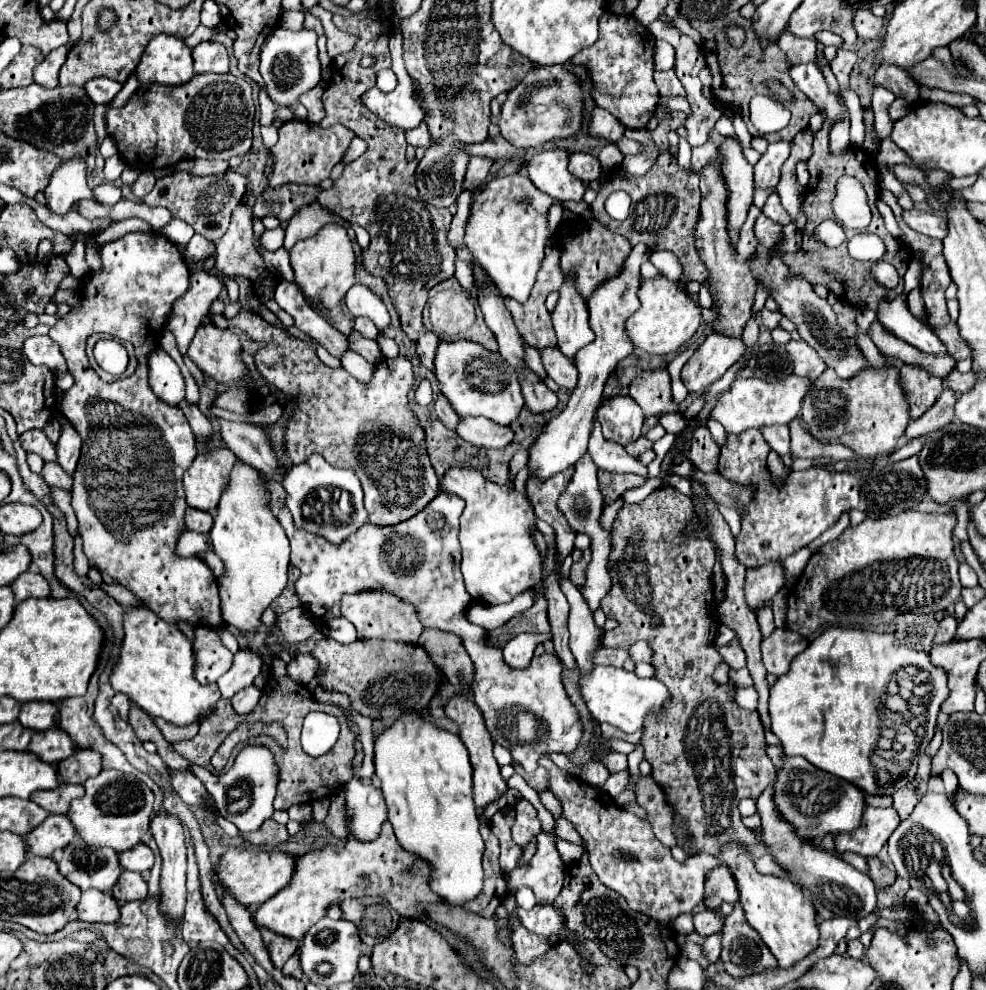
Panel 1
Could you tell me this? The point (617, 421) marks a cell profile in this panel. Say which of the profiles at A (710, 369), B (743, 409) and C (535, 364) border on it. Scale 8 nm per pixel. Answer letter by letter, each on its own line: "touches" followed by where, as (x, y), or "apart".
A: apart
B: apart
C: apart

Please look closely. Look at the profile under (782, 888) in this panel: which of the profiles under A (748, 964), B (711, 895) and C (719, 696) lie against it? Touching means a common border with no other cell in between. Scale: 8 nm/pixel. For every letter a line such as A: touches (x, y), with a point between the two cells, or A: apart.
A: touches (757, 932)
B: touches (735, 880)
C: touches (731, 843)

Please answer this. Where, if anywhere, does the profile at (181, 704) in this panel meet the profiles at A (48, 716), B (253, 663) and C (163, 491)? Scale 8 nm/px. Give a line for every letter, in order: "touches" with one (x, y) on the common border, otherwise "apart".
A: apart
B: touches (219, 690)
C: touches (158, 616)

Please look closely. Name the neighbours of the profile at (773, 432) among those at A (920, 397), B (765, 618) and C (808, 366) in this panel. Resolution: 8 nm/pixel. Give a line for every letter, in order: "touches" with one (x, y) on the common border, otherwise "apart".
A: apart
B: apart
C: apart

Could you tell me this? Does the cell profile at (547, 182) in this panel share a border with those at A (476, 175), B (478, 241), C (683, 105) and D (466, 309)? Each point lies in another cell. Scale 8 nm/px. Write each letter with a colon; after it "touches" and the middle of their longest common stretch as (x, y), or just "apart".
A: apart
B: touches (538, 188)
C: apart
D: apart

